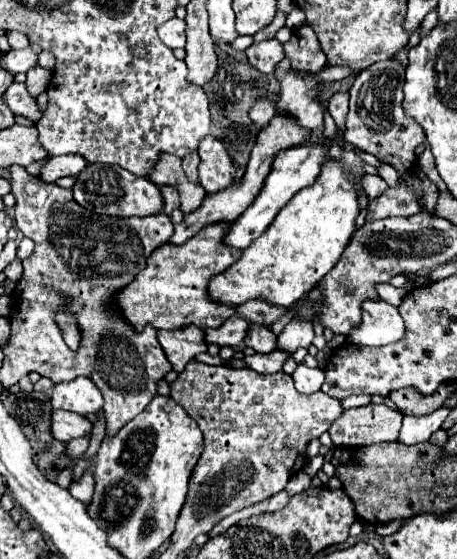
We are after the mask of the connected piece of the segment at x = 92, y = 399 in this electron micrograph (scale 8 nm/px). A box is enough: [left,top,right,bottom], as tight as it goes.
[51,377,105,415]

